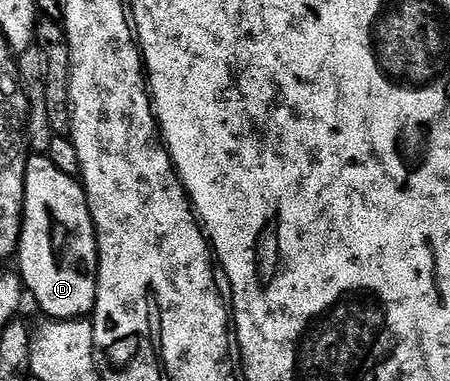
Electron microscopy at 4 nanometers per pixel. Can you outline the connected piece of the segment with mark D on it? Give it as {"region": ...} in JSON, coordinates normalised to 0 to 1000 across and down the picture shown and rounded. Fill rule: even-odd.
{"region":[[[69,409],[60,420],[60,459],[56,462],[56,525],[51,528],[51,606],[42,633],[42,661],[38,669],[40,717],[49,727],[53,753],[78,780],[78,793],[104,822],[102,832],[113,840],[176,840],[200,827],[211,808],[211,780],[216,777],[216,735],[220,732],[220,635],[211,625],[211,591],[202,575],[202,549],[193,541],[193,512],[184,507],[182,486],[167,478],[140,446],[129,446],[113,428],[116,417],[104,409]]]}

